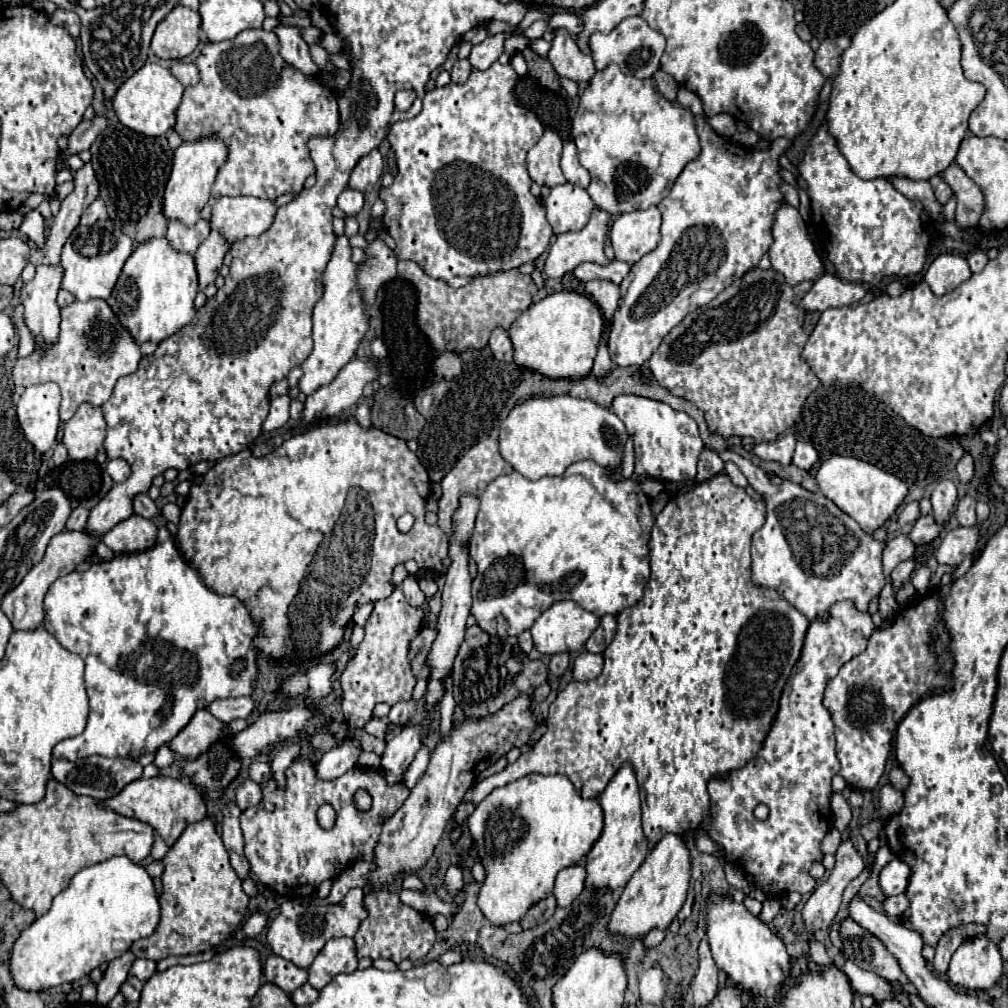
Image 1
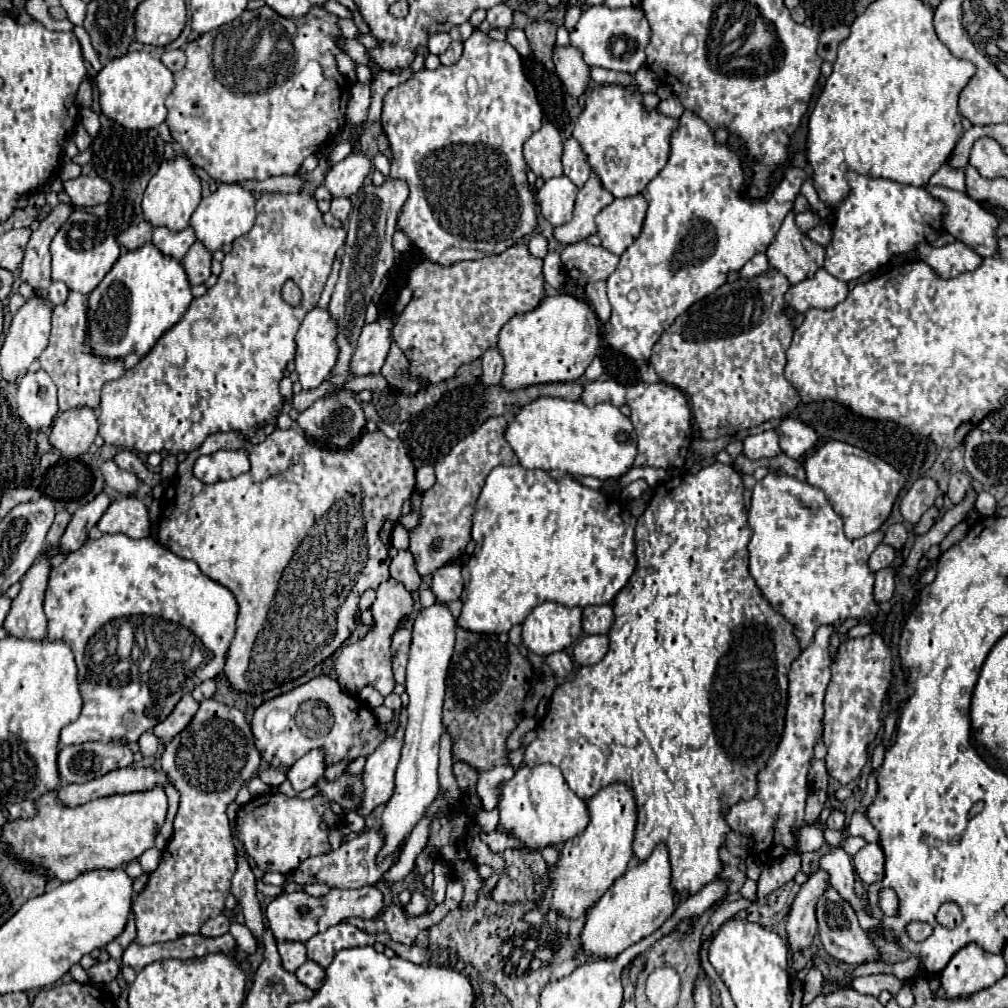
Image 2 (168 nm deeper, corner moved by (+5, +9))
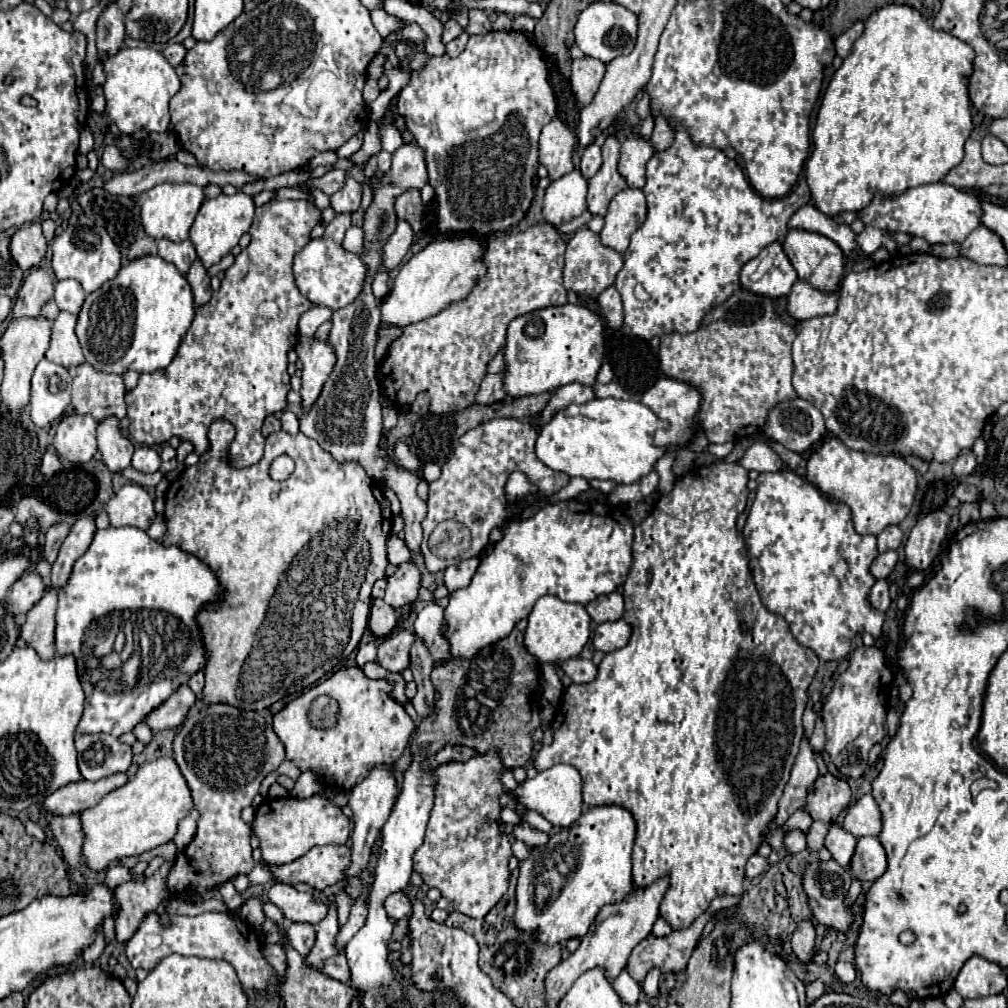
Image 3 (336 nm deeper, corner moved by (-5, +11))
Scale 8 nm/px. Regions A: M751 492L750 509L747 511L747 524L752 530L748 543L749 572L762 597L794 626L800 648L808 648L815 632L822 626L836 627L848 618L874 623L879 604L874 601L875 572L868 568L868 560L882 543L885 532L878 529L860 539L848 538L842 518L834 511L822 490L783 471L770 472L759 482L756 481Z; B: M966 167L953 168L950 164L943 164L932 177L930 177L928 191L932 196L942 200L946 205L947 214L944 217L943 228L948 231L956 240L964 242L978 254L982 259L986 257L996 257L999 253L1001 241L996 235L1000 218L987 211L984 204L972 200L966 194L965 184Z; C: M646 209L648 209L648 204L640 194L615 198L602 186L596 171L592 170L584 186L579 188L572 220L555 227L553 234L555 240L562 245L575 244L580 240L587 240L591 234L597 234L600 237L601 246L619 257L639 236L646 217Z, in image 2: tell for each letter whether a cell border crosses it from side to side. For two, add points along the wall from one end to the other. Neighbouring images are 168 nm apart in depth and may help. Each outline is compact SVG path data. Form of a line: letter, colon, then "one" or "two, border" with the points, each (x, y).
A: one
B: two, border (928, 185), (940, 185), (964, 192)
C: two, border (615, 199), (595, 216), (597, 233)

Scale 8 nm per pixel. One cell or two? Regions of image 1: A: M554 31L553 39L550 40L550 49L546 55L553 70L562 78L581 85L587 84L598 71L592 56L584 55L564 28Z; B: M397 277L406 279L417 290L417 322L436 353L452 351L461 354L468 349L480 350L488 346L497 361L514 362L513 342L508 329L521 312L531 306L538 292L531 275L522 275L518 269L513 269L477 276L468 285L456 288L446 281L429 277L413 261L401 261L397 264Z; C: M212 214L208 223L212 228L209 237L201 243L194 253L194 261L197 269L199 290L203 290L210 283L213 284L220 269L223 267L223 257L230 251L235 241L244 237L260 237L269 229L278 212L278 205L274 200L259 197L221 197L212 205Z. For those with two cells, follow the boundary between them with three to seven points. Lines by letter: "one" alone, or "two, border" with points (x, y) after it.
A: one
B: two, border (507, 329), (497, 325), (488, 336), (488, 345)
C: two, border (212, 228), (218, 228), (231, 244)

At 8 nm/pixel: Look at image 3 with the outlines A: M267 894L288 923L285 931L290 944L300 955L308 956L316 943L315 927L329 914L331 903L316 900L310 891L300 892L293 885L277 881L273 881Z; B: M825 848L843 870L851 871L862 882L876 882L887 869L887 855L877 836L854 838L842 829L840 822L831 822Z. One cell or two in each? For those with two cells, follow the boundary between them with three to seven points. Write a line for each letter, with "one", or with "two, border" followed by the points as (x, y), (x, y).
A: two, border (288, 924), (300, 921), (315, 926)
B: two, border (857, 839), (852, 860), (849, 863), (850, 870)

